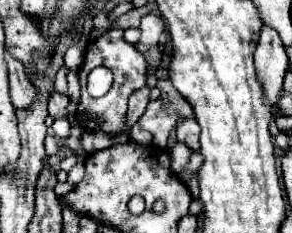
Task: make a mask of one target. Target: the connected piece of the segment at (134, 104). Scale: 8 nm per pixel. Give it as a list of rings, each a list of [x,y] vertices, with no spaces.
[[[145,85],[145,88],[137,90],[131,98],[129,98],[129,114],[127,114],[127,128],[131,128],[133,124],[137,124],[139,116],[145,112],[145,106],[149,102],[149,86]]]

